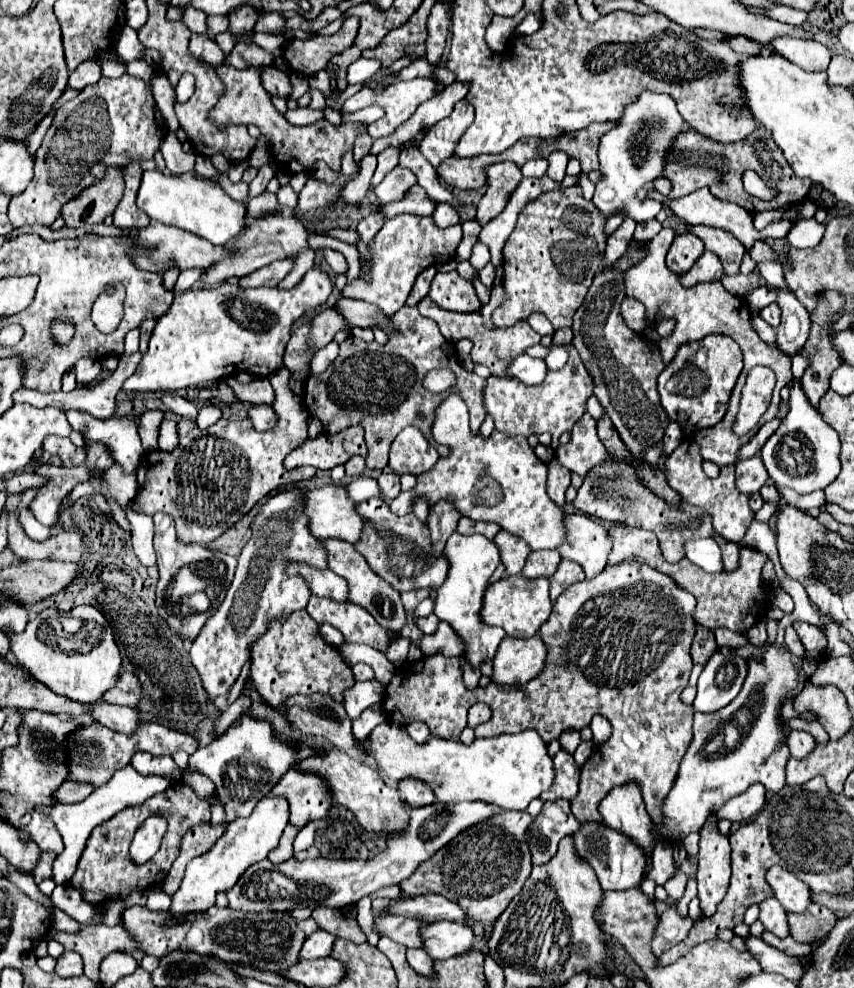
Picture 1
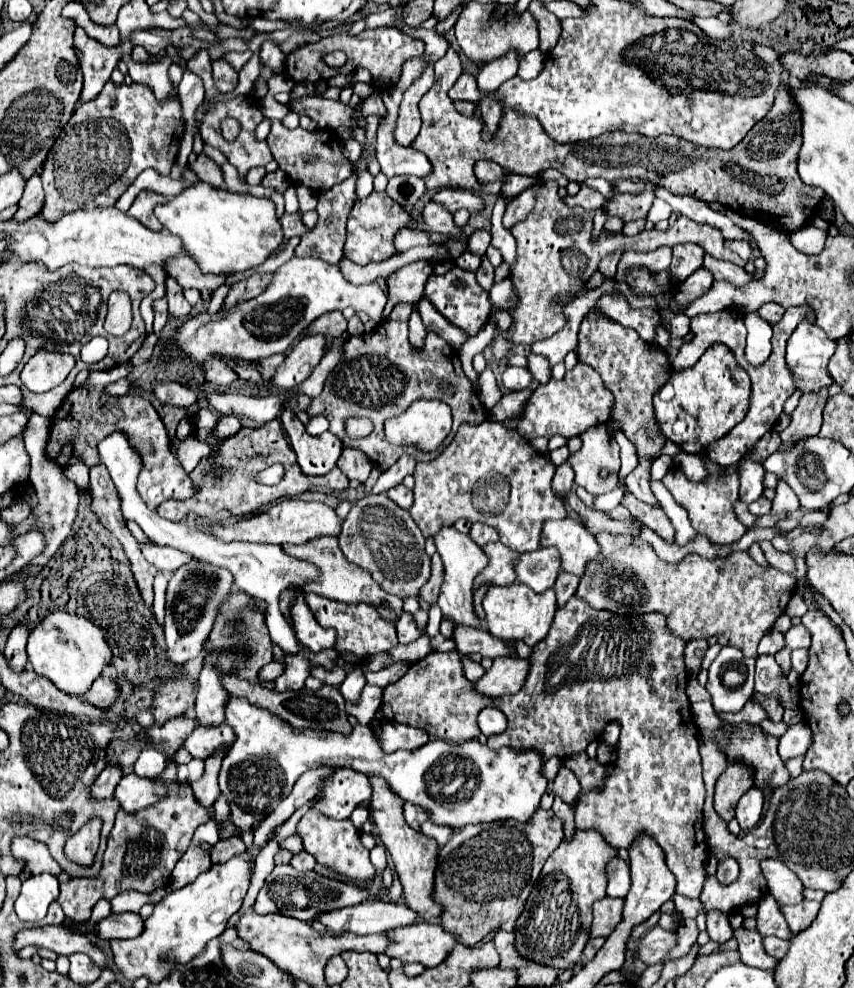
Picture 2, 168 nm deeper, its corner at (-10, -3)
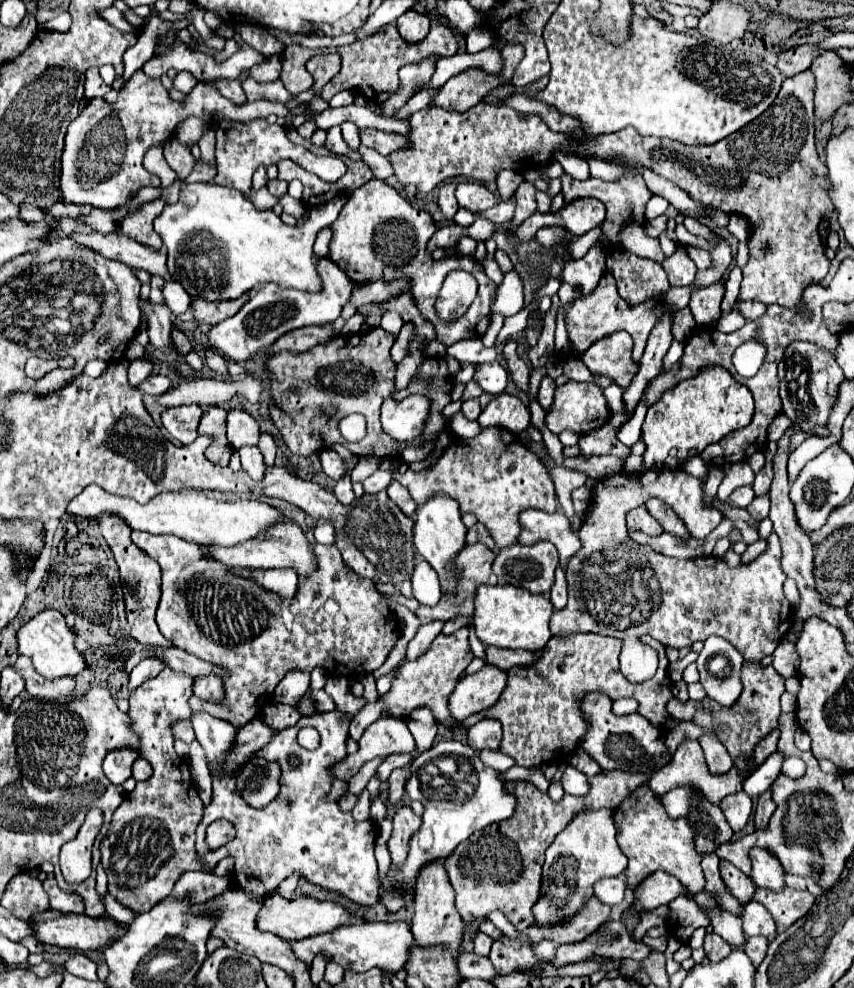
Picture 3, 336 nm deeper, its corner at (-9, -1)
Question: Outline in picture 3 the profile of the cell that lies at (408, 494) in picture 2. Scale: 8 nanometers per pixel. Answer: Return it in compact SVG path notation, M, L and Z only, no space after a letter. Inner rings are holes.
M392 481L392 485L388 487L388 497L402 509L404 515L408 515L408 517L414 515L414 511L416 511L416 503L412 501L408 489L402 487L398 481Z

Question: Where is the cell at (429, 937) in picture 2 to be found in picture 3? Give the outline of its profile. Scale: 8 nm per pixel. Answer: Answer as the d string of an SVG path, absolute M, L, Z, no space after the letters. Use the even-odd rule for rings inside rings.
M370 921L370 923L346 925L346 927L340 927L338 931L308 937L308 939L292 943L298 959L302 959L306 963L312 963L314 955L318 951L324 951L326 959L342 965L344 969L352 967L354 971L368 971L372 967L380 967L386 971L398 971L410 961L410 949L416 945L418 943L410 931L410 925L404 921L390 921L390 923Z

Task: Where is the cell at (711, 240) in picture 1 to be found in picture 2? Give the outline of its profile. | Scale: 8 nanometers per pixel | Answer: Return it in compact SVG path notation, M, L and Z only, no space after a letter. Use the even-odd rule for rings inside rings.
M537 181L533 185L535 189L535 207L533 211L521 221L519 225L513 225L509 231L517 241L517 259L511 267L511 281L519 295L519 305L513 309L513 325L515 331L511 331L511 341L515 345L533 345L535 341L543 341L551 335L555 335L559 329L565 327L563 307L559 303L553 303L553 299L561 293L579 295L583 293L585 281L597 271L599 261L617 251L653 251L661 245L677 245L677 243L695 243L705 249L705 253L713 255L715 259L731 261L739 267L745 265L745 261L723 247L723 235L719 229L713 229L709 225L699 225L691 221L689 217L681 215L679 219L667 229L667 231L643 231L635 237L609 235L601 233L601 237L591 243L591 227L593 227L593 213L585 211L583 207L567 207L561 203L557 195L557 183L555 181Z

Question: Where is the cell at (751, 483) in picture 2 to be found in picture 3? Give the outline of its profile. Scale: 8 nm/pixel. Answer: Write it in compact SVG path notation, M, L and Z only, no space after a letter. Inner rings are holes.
M740 487L740 489L736 489L736 491L730 495L728 503L734 505L734 507L748 507L748 505L752 503L752 499L754 499L752 487Z

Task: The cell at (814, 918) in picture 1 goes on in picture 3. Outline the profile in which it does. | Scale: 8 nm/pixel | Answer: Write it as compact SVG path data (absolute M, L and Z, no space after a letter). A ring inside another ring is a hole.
M786 887L780 893L756 889L754 901L762 903L772 913L778 929L784 931L812 909L812 905L816 903L816 897L810 895L808 891L798 891L798 889Z

